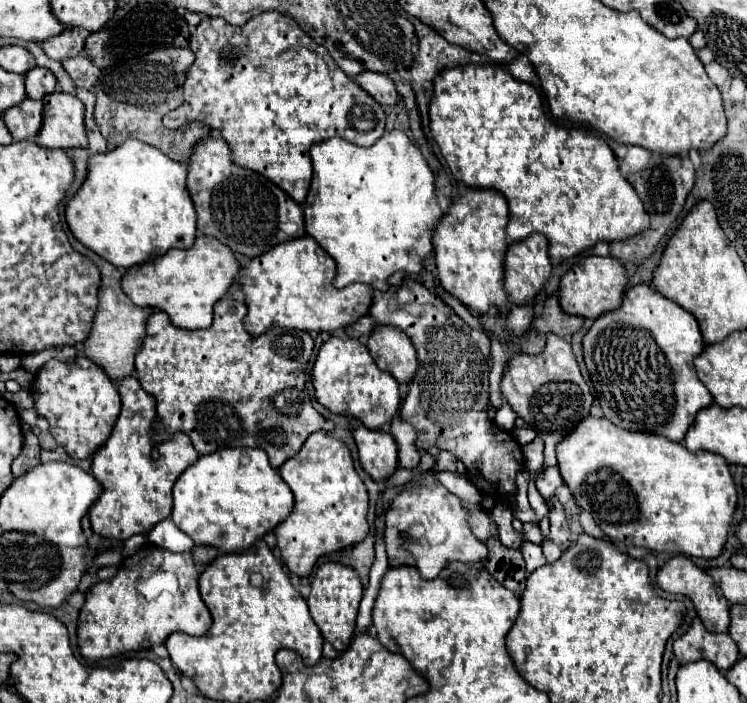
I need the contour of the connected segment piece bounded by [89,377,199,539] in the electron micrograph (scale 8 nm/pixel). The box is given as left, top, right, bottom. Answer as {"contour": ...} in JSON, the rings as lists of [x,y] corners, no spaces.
{"contour":[[[135,377],[119,383],[121,413],[111,437],[93,455],[91,473],[103,485],[101,497],[91,505],[91,527],[97,535],[129,539],[131,535],[147,535],[159,521],[171,515],[171,489],[177,477],[199,459],[187,433],[177,433],[167,441],[155,443],[153,427],[157,423],[155,397],[141,389]]]}

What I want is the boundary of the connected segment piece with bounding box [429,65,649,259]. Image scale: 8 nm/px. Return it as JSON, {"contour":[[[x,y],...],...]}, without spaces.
{"contour":[[[459,65],[455,69],[447,69],[447,71],[441,71],[437,77],[435,77],[435,93],[433,93],[433,99],[431,99],[431,105],[429,105],[429,117],[431,117],[431,133],[453,173],[453,177],[457,181],[463,181],[467,187],[477,187],[477,189],[495,189],[499,193],[505,195],[507,203],[509,203],[509,225],[507,225],[507,235],[513,239],[513,241],[521,241],[525,237],[529,237],[531,233],[543,233],[547,239],[549,239],[549,255],[555,257],[555,259],[571,259],[591,247],[595,247],[599,241],[623,241],[623,239],[629,239],[631,235],[637,235],[639,231],[647,231],[649,227],[649,215],[645,213],[643,209],[643,203],[641,199],[637,197],[635,189],[629,185],[629,181],[619,173],[619,165],[617,165],[617,157],[613,155],[611,147],[607,145],[607,141],[603,137],[597,137],[597,135],[591,135],[587,131],[577,131],[577,129],[563,129],[563,127],[557,127],[553,125],[545,113],[543,113],[543,107],[541,107],[541,97],[539,97],[539,91],[529,85],[529,83],[523,83],[523,81],[517,81],[509,75],[509,71],[505,67],[499,67],[497,69],[493,65]]]}

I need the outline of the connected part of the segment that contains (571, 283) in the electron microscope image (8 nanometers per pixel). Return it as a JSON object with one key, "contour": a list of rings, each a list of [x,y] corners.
{"contour":[[[589,255],[583,261],[579,261],[571,271],[567,271],[563,275],[561,287],[559,287],[561,309],[565,313],[571,313],[571,315],[595,319],[607,311],[615,311],[621,307],[627,283],[629,283],[627,271],[617,259]]]}

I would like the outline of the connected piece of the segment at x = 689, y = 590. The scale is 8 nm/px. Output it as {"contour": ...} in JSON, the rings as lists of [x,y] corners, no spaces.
{"contour":[[[675,555],[673,559],[669,559],[657,573],[657,585],[667,591],[667,593],[675,593],[675,595],[685,595],[693,601],[697,615],[701,617],[703,625],[707,631],[711,633],[721,633],[729,629],[731,617],[729,617],[729,603],[727,599],[723,599],[723,593],[719,591],[719,585],[703,571],[699,569],[689,557],[685,555]]]}

